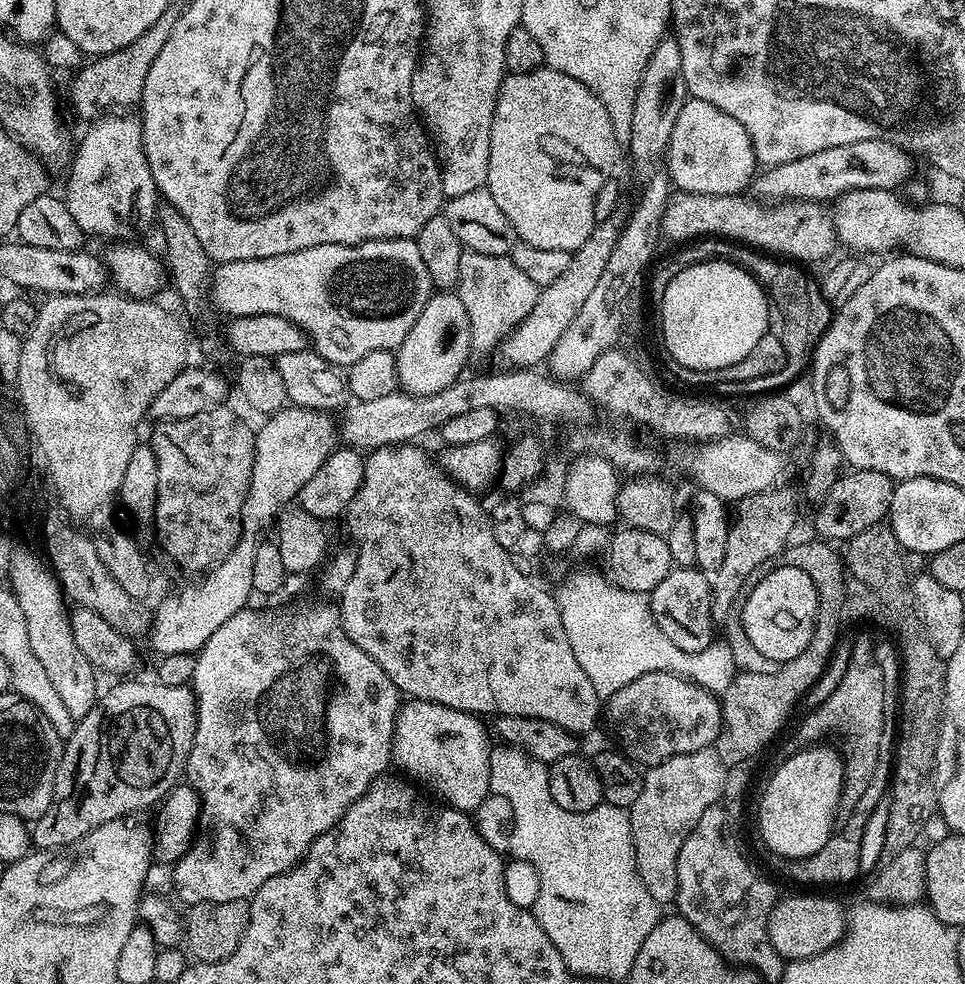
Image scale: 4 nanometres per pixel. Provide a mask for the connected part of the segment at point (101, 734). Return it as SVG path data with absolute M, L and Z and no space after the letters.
M128 680L125 684L116 684L108 693L101 695L95 706L80 719L76 729L70 733L63 741L60 750L60 763L56 765L56 777L54 778L54 790L50 798L50 806L31 825L32 842L40 850L59 850L65 848L67 844L73 844L90 830L102 826L111 820L123 820L131 817L131 812L140 812L143 808L148 808L151 804L157 805L163 801L164 797L176 787L184 771L184 763L188 757L188 751L192 745L192 735L196 729L196 697L193 696L191 687L166 686L159 682L148 680Z

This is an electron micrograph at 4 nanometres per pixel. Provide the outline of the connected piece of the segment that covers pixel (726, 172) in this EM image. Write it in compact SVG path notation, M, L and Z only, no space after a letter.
M695 98L685 100L682 114L678 114L678 122L674 122L674 130L670 134L666 153L666 163L671 183L679 191L707 196L734 196L743 193L745 191L743 188L753 183L758 172L758 161L752 149L750 136L746 134L742 124L734 122L730 114L722 114L718 106L710 106L710 102L702 102Z

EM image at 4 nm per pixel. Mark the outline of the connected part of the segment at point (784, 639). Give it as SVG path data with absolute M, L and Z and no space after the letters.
M781 563L779 567L769 567L764 573L769 572L756 585L753 583L747 589L741 610L746 638L768 662L776 666L798 658L798 654L806 650L814 634L816 612L820 609L821 598L821 593L806 570L798 570L786 563Z

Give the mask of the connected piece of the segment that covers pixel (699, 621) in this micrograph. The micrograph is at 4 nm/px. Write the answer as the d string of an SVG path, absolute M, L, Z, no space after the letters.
M673 567L650 593L652 613L666 638L683 652L707 652L712 644L712 585L701 569Z

